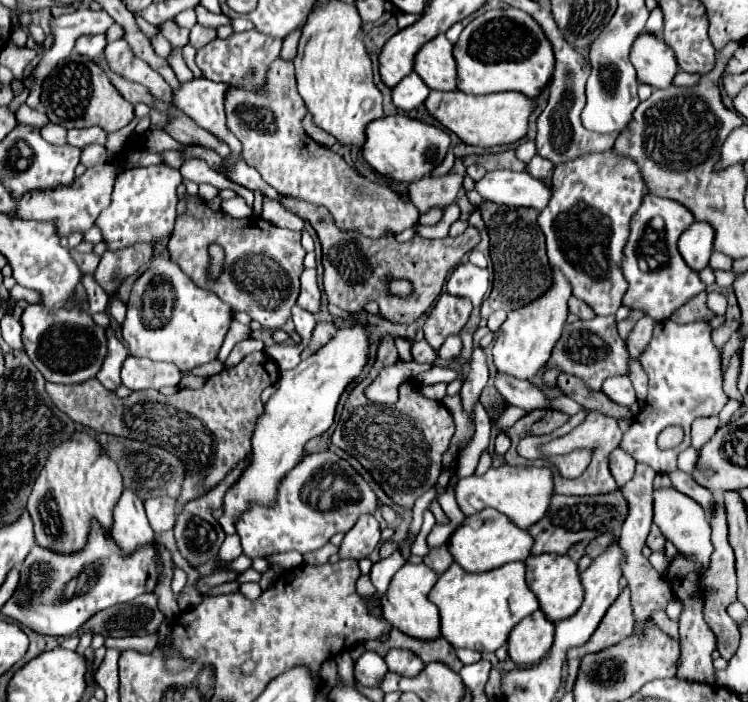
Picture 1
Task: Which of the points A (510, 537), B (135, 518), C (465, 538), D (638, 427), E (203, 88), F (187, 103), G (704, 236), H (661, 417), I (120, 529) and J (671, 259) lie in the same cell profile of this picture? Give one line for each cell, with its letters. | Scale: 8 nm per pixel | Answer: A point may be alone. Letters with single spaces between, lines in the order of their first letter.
A C
B I
D H
E F
G
J

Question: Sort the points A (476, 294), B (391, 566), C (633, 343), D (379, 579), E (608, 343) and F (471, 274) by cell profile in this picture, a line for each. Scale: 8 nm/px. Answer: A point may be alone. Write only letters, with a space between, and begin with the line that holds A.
A F
B D
C
E

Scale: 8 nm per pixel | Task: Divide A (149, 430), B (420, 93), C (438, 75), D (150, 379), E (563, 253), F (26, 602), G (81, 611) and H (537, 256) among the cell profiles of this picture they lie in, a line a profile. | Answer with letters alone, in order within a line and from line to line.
A
B
C
D
E
F G
H

